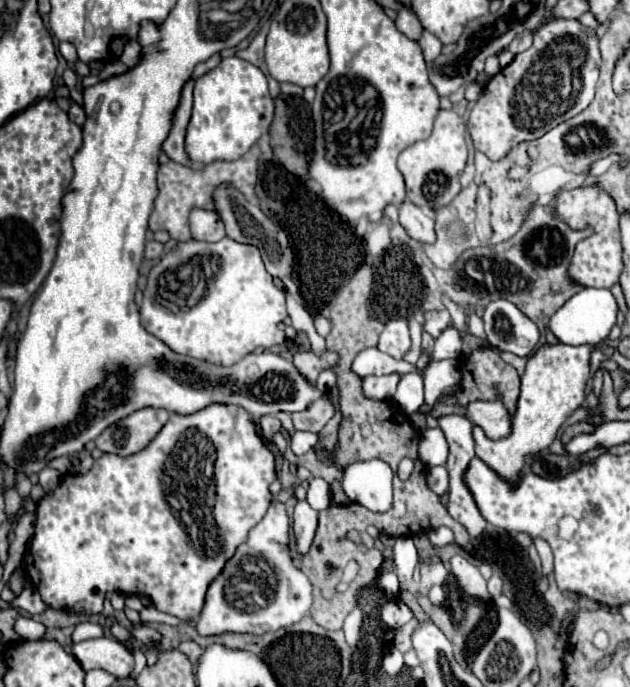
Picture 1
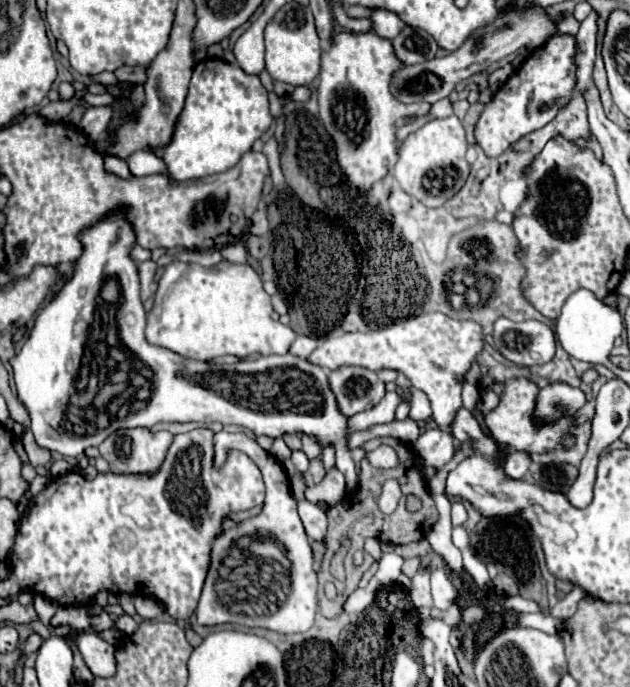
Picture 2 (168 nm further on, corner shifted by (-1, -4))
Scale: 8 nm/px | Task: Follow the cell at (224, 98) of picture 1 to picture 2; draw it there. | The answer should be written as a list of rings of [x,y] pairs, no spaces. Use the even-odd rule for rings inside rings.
[[[206,58],[204,62],[198,62],[194,68],[186,104],[178,118],[172,142],[166,148],[154,150],[154,154],[164,158],[170,178],[176,178],[178,182],[192,180],[192,178],[204,178],[204,176],[218,174],[218,172],[224,172],[236,166],[242,154],[246,154],[252,148],[252,144],[272,126],[272,122],[274,118],[268,110],[268,92],[256,74],[246,74],[240,66],[228,64],[224,60]]]

